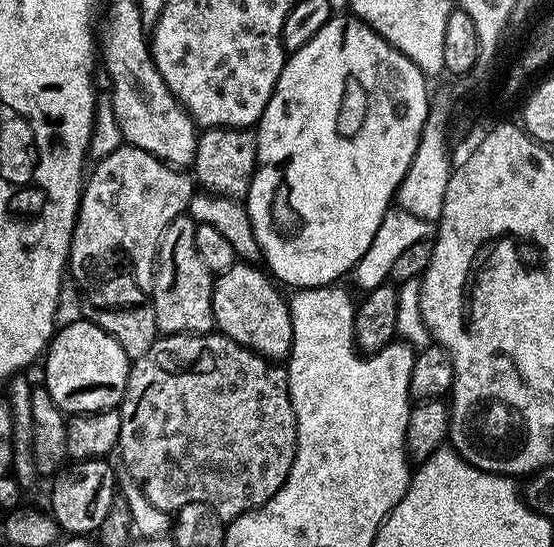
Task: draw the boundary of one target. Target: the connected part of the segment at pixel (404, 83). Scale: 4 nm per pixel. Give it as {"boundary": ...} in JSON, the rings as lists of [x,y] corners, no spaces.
{"boundary":[[[333,16],[301,49],[294,51],[284,61],[283,71],[277,80],[275,90],[271,93],[269,104],[265,112],[259,117],[257,123],[257,160],[259,165],[255,168],[255,175],[245,199],[247,217],[253,224],[253,232],[257,236],[257,244],[263,253],[263,262],[266,269],[284,287],[306,288],[309,286],[330,286],[340,281],[342,274],[350,275],[358,261],[365,256],[382,218],[392,209],[393,199],[396,197],[406,170],[417,152],[418,142],[421,140],[422,128],[425,126],[427,107],[429,101],[428,79],[423,71],[413,64],[413,60],[406,58],[397,47],[389,45],[378,32],[372,30],[366,22],[354,16]]]}

